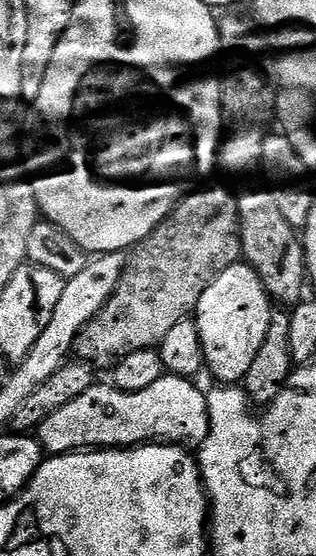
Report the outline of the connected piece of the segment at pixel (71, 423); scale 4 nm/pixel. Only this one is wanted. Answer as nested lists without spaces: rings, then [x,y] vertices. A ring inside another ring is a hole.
[[[165,374],[158,381],[154,381],[154,385],[150,385],[150,389],[142,389],[138,393],[130,393],[129,391],[120,391],[115,385],[107,385],[108,387],[100,387],[94,385],[90,389],[86,389],[86,393],[82,393],[82,397],[74,397],[74,401],[70,401],[70,405],[62,405],[62,409],[58,409],[58,413],[52,413],[50,417],[46,417],[46,421],[42,421],[42,425],[38,429],[38,438],[41,447],[49,456],[54,455],[70,455],[78,451],[87,451],[89,449],[127,449],[130,447],[143,447],[145,445],[175,445],[185,449],[199,449],[206,441],[206,437],[210,433],[210,413],[208,412],[208,397],[202,390],[196,388],[197,384],[190,379],[183,379],[177,375]]]

